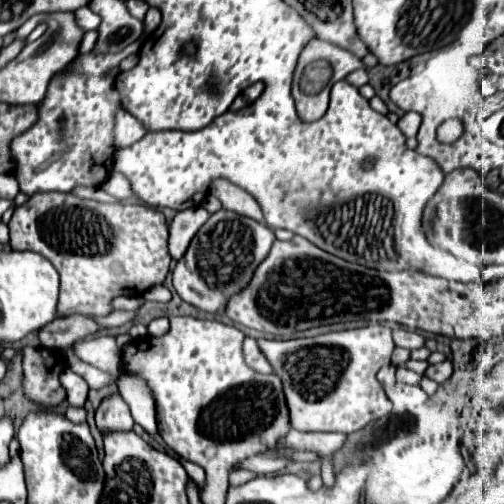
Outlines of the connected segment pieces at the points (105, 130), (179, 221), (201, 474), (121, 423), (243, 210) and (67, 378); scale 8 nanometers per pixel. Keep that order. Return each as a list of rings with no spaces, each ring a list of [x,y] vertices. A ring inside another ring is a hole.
[[[136,40],[122,52],[100,52],[100,62],[72,62],[50,80],[46,96],[36,104],[38,120],[10,144],[12,158],[16,160],[14,176],[24,194],[32,196],[50,190],[72,192],[78,186],[98,188],[108,180],[116,152],[116,112],[122,110],[120,92],[114,86],[114,78],[108,76],[108,70],[138,50],[140,42]]]
[[[202,206],[198,208],[188,208],[176,214],[176,218],[170,224],[170,240],[168,240],[168,250],[170,256],[180,260],[190,244],[190,240],[196,236],[200,226],[210,218],[210,212],[204,210]]]
[[[180,459],[180,462],[185,470],[191,471],[189,473],[190,477],[196,482],[196,484],[198,484],[198,486],[205,484],[205,471],[202,466],[198,466],[198,464],[183,459]]]
[[[110,396],[106,398],[98,410],[96,410],[96,426],[102,434],[108,432],[124,432],[132,430],[134,420],[130,416],[128,404],[120,396]]]
[[[214,180],[212,186],[210,186],[210,194],[214,194],[226,210],[232,210],[236,214],[242,214],[242,216],[254,218],[258,222],[264,222],[258,202],[248,192],[236,188],[234,184],[230,184],[226,180]]]
[[[66,368],[60,376],[60,382],[66,390],[66,396],[68,396],[68,402],[72,406],[84,406],[86,398],[88,398],[88,384],[76,374],[72,372],[70,368]]]

